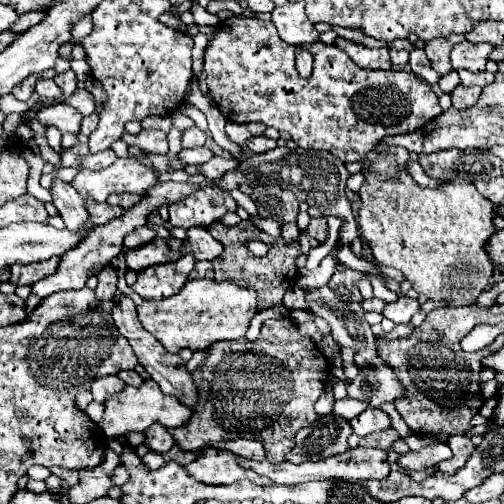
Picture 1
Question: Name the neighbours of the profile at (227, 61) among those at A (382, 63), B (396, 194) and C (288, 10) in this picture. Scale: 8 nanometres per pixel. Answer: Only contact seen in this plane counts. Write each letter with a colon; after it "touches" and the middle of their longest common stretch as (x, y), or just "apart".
A: touches (355, 63)
B: touches (369, 152)
C: touches (280, 37)

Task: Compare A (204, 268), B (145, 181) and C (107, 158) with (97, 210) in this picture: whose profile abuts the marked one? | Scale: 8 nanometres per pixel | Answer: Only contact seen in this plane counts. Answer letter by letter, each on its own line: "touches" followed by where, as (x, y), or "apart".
A: apart
B: touches (95, 199)
C: apart

